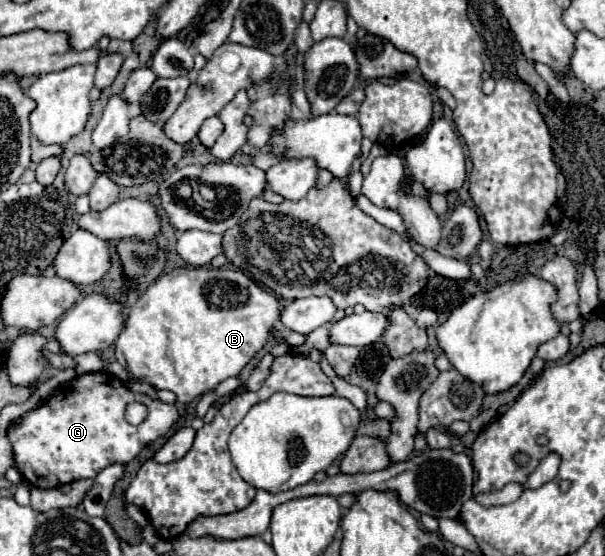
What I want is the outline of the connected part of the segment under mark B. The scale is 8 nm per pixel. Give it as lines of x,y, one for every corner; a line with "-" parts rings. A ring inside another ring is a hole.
175,268
157,278
145,294
129,308
125,328
115,340
115,358
127,368
133,380
151,384
157,390
171,390
177,402
189,404
213,390
219,382
237,376
241,368
265,346
269,328
279,322
281,306
275,294
263,290
241,270
231,268

